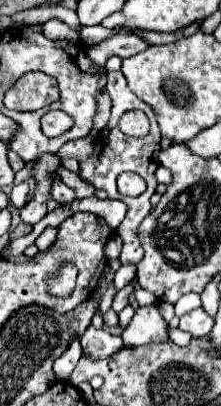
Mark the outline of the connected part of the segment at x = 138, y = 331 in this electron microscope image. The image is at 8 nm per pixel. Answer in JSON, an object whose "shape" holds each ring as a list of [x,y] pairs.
{"shape":[[[143,306],[135,312],[131,324],[121,334],[125,346],[161,344],[169,340],[169,324],[163,320],[157,306]]]}

